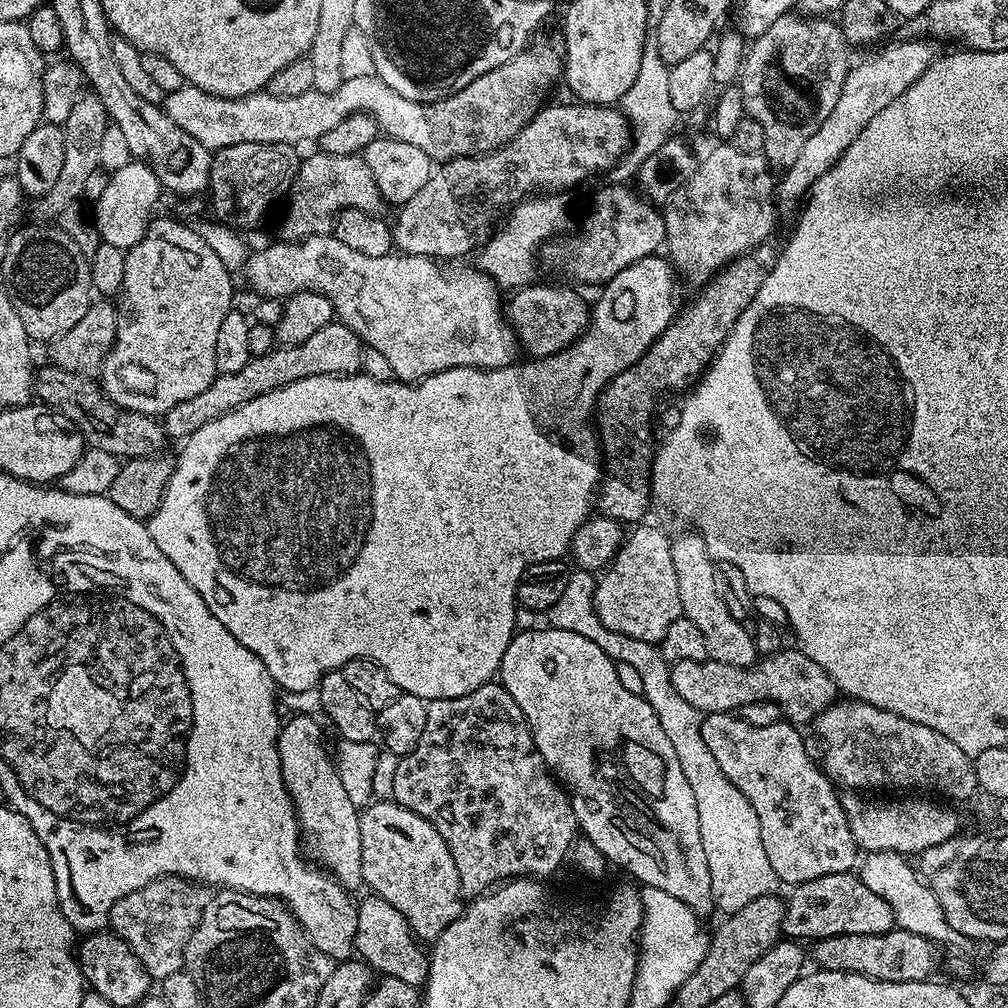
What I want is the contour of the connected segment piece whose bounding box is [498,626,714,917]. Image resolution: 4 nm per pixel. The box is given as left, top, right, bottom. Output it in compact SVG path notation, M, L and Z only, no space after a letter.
M537 626L525 632L517 631L513 635L510 646L506 646L506 654L502 654L502 662L498 673L499 683L518 702L518 710L522 710L524 721L536 743L540 757L544 759L553 776L566 789L576 815L576 822L583 839L589 840L604 855L609 865L617 864L624 872L629 872L636 880L641 880L644 888L657 888L666 891L678 902L682 902L697 917L713 911L712 883L710 882L710 866L706 866L706 850L702 850L702 830L698 830L698 806L694 802L694 790L690 790L690 782L686 782L686 774L682 774L682 766L678 763L678 754L674 754L674 746L670 746L670 738L662 730L654 710L648 705L643 695L631 693L622 686L615 670L616 661L602 654L599 646L594 646L590 638L582 638L582 634L560 630L549 626Z

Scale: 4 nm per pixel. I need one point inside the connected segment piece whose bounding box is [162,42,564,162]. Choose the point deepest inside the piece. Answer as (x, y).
(482, 117)

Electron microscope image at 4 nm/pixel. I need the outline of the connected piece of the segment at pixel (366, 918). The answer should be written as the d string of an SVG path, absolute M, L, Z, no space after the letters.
M368 894L362 902L359 901L354 950L373 971L384 976L396 977L408 985L423 987L429 974L429 955L421 947L423 945L417 940L409 923L390 902L375 894Z

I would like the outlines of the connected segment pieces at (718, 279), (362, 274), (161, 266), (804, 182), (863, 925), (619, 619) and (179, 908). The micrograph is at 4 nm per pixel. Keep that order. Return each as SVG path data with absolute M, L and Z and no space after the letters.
M765 242L759 244L754 250L750 250L744 256L738 257L736 260L731 260L731 262L724 268L720 269L707 284L703 285L702 290L696 297L693 298L692 304L688 304L679 309L676 313L675 320L672 321L671 326L668 327L666 331L661 334L661 336L648 347L647 354L640 359L637 364L632 364L626 370L622 370L619 374L611 380L608 385L605 386L600 392L600 397L596 399L596 410L594 413L594 427L596 430L597 437L600 441L600 451L602 453L602 468L603 476L600 482L599 489L596 494L596 503L594 505L595 511L599 515L606 517L608 520L616 520L621 526L636 526L645 519L644 516L648 512L648 504L650 505L650 499L652 497L652 485L650 483L652 478L652 457L654 455L654 440L652 444L652 415L656 412L656 399L659 398L663 392L680 392L683 393L685 390L691 389L693 385L699 381L700 377L703 376L708 365L711 364L713 358L715 358L716 353L723 348L726 338L730 334L730 330L734 330L734 322L738 322L738 318L742 314L742 310L746 310L746 306L754 300L754 294L758 294L758 290L762 290L762 282L766 282L766 278L770 278L770 270L774 270L776 265L776 258L778 255L777 245L772 245L772 242Z
M329 234L327 236L311 236L310 238L306 238L305 240L299 241L299 242L275 242L276 244L272 244L269 246L269 248L264 248L261 250L261 252L253 251L251 255L249 255L248 263L246 265L246 277L248 276L248 284L250 287L253 288L254 291L257 292L256 296L260 298L268 297L270 299L281 299L281 298L287 298L295 294L296 292L320 292L326 299L332 303L333 309L334 309L334 316L339 323L344 324L347 326L348 329L351 330L351 332L355 336L359 336L361 341L365 345L368 344L373 353L375 355L379 356L381 361L388 362L388 368L393 377L395 379L401 381L401 382L419 382L427 378L428 376L433 376L434 374L438 374L439 372L445 372L446 370L454 370L455 368L501 368L502 366L506 366L507 364L515 364L517 363L518 356L516 356L516 352L518 353L518 341L516 339L516 331L513 330L511 324L508 323L508 318L505 312L505 309L502 307L502 300L500 304L500 295L502 295L501 289L497 286L496 283L491 280L491 278L488 277L488 275L485 274L485 272L481 272L479 267L472 266L472 268L464 268L461 270L461 272L447 272L444 268L439 268L437 261L433 259L431 256L405 256L403 254L389 254L386 256L383 256L382 258L366 258L366 254L358 254L358 250L350 250L350 246L346 246L346 242L342 242L339 240L338 237L334 234Z
M176 218L170 224L160 224L153 219L142 240L126 252L126 278L122 278L116 304L118 334L98 377L104 393L126 410L157 418L178 406L178 402L202 394L218 375L214 366L214 345L222 318L234 308L232 280L233 273L228 272L222 258L206 246L195 227L188 225L187 228Z
M907 39L900 40L897 44L885 43L876 50L881 52L866 57L857 68L856 65L849 67L848 77L842 86L842 94L838 94L834 110L830 110L826 122L822 122L822 126L818 126L818 130L814 130L814 134L806 138L806 143L802 145L802 151L799 152L794 166L783 169L781 176L784 177L781 180L779 177L775 185L774 196L781 209L796 207L799 209L816 180L822 174L826 174L826 170L835 166L840 155L850 146L850 142L854 142L854 138L858 138L858 134L862 134L862 130L870 126L870 118L886 110L886 106L890 106L894 98L902 95L936 60L938 49L931 39Z
M855 871L826 874L791 889L784 905L782 933L800 942L815 942L842 934L886 934L896 927L889 903L860 880Z
M641 523L627 533L615 560L603 569L596 581L594 606L602 626L618 630L618 634L659 645L666 630L670 630L670 622L682 614L682 598L678 598L670 536L648 523Z
M159 876L114 902L110 928L126 941L138 962L146 966L153 981L162 982L170 974L183 969L190 934L194 934L199 926L209 899L209 889L203 884L184 880L181 876Z

